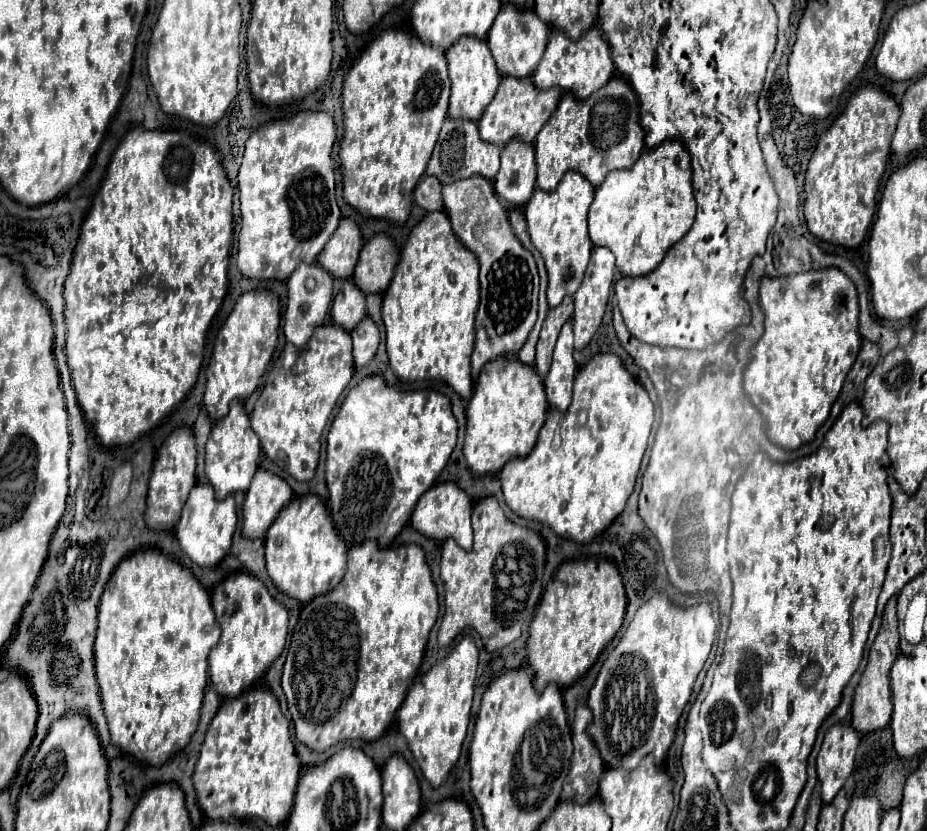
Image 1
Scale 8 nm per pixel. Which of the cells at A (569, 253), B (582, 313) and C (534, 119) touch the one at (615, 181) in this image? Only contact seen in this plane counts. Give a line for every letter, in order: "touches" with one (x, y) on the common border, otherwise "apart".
A: touches (587, 218)
B: touches (610, 251)
C: apart

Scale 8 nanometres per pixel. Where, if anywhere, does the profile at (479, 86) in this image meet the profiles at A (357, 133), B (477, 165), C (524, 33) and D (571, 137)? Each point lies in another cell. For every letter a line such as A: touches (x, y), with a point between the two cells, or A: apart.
A: touches (449, 81)
B: touches (461, 117)
C: touches (493, 57)
D: apart

